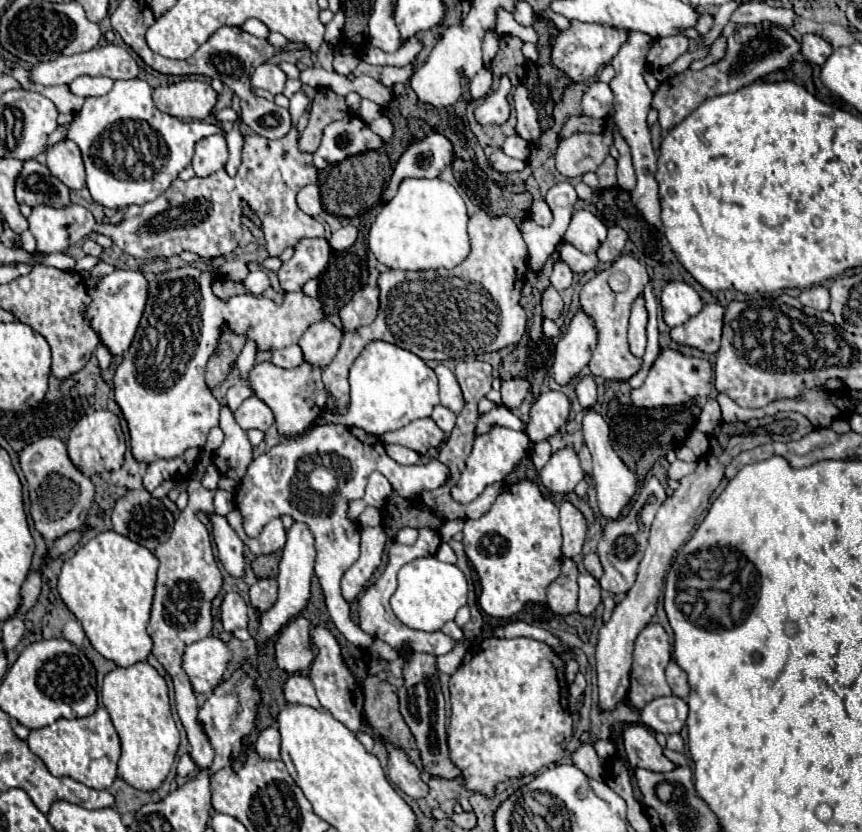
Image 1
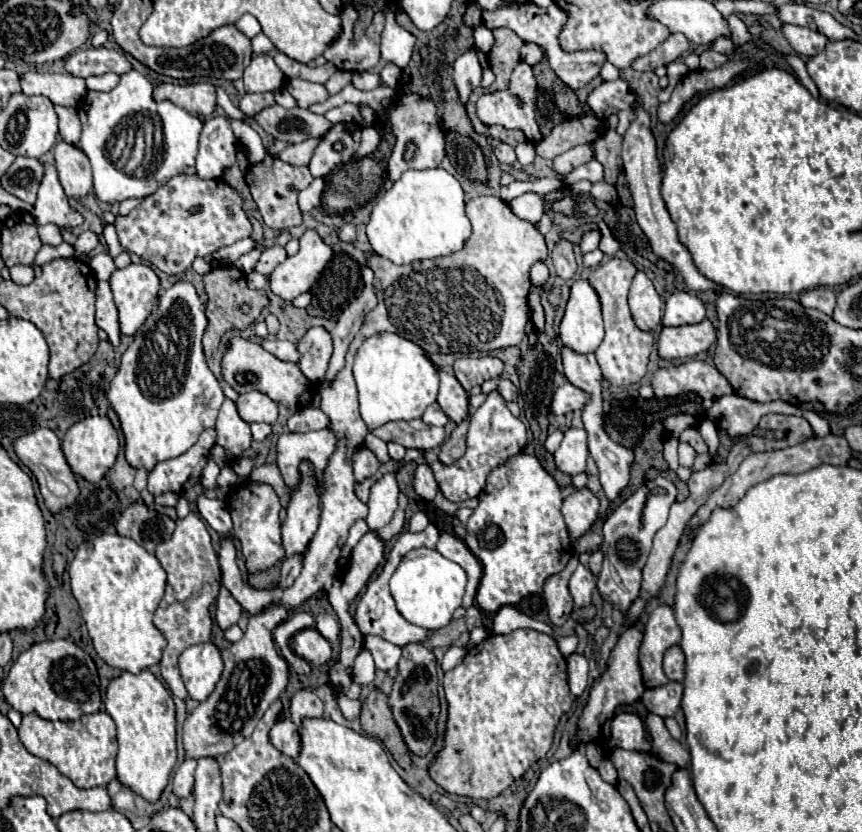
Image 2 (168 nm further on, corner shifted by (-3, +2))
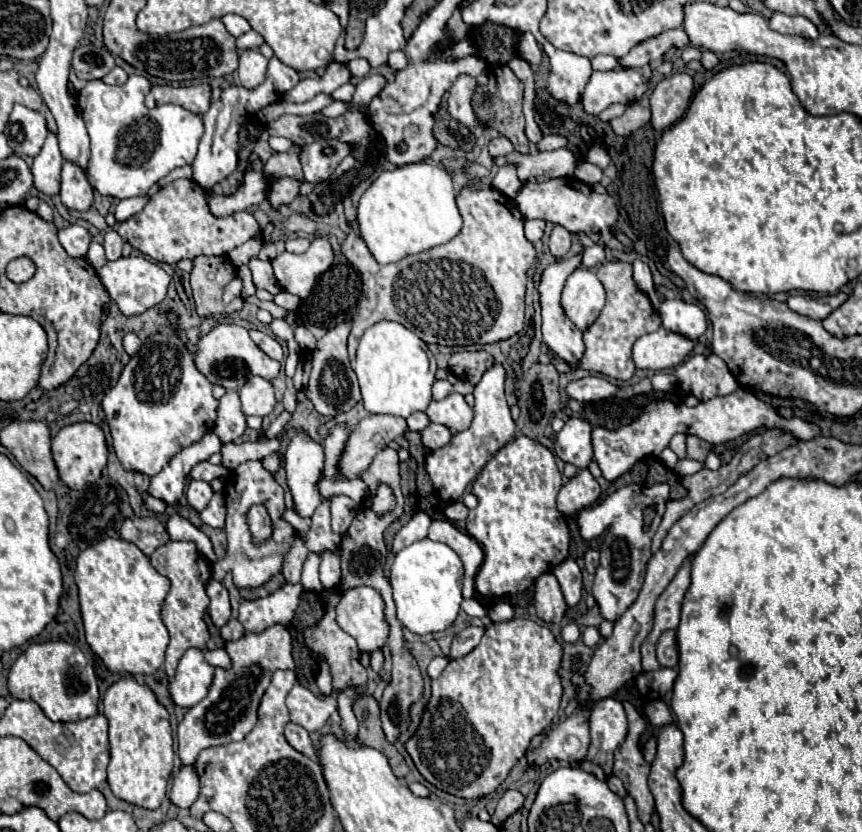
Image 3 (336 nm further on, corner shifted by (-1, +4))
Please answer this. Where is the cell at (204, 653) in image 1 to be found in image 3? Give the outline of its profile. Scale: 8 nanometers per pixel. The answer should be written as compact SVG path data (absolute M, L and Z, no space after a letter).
M188 649L176 669L174 679L168 683L170 699L178 707L194 707L208 693L212 683L214 667L204 661L204 653L200 649Z

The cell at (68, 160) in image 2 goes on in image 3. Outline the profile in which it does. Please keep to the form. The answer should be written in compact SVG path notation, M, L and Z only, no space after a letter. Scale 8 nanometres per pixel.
M66 161L62 167L60 197L62 197L62 205L74 211L88 211L94 203L94 189L86 173L70 161Z

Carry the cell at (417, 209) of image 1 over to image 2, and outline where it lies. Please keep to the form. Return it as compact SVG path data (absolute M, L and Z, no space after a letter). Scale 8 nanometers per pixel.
M444 169L406 171L374 205L366 225L372 249L396 265L446 257L464 247L470 237L470 221L464 213L464 191Z

